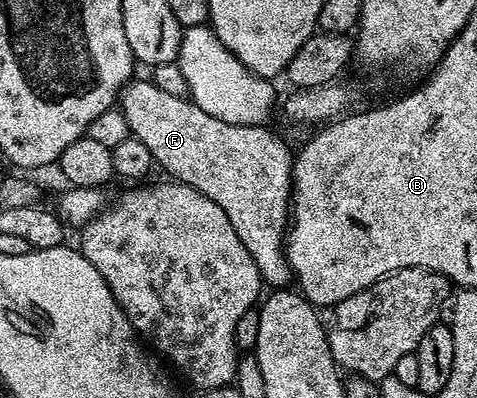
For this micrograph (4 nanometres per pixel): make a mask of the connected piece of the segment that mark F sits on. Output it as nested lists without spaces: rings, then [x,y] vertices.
[[[131,79],[120,93],[120,107],[130,127],[130,134],[140,138],[148,150],[152,150],[155,165],[166,172],[171,172],[173,179],[179,184],[187,184],[200,190],[224,214],[228,214],[228,222],[232,222],[232,230],[236,230],[236,238],[244,242],[244,250],[252,254],[252,262],[260,270],[263,281],[271,289],[282,290],[291,283],[290,263],[286,260],[284,237],[288,231],[288,213],[292,203],[292,185],[294,182],[294,156],[292,148],[285,144],[266,126],[253,124],[233,124],[220,118],[212,118],[212,114],[204,114],[200,106],[186,96],[164,94],[149,79]]]

